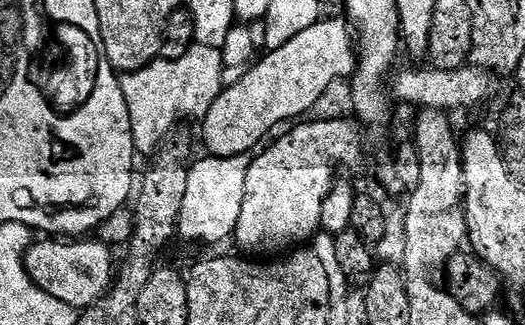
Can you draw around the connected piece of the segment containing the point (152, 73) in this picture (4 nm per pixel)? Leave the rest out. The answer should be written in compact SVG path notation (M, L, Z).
M254 23L249 28L227 29L226 42L222 44L221 49L195 43L188 51L188 55L184 55L184 59L175 61L159 59L151 61L142 69L121 74L124 103L128 103L128 119L132 123L132 143L135 154L157 153L167 138L179 128L178 120L181 117L205 118L212 103L216 103L224 88L222 61L230 69L245 70L255 60L254 45L260 49L258 51L266 49L265 24Z

